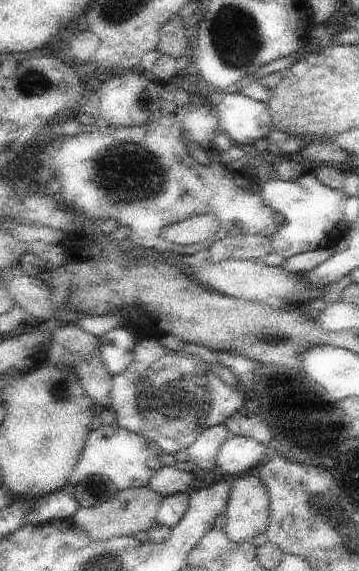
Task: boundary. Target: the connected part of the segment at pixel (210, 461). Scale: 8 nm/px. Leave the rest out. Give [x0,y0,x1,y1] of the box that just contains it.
[183,424,230,470]

